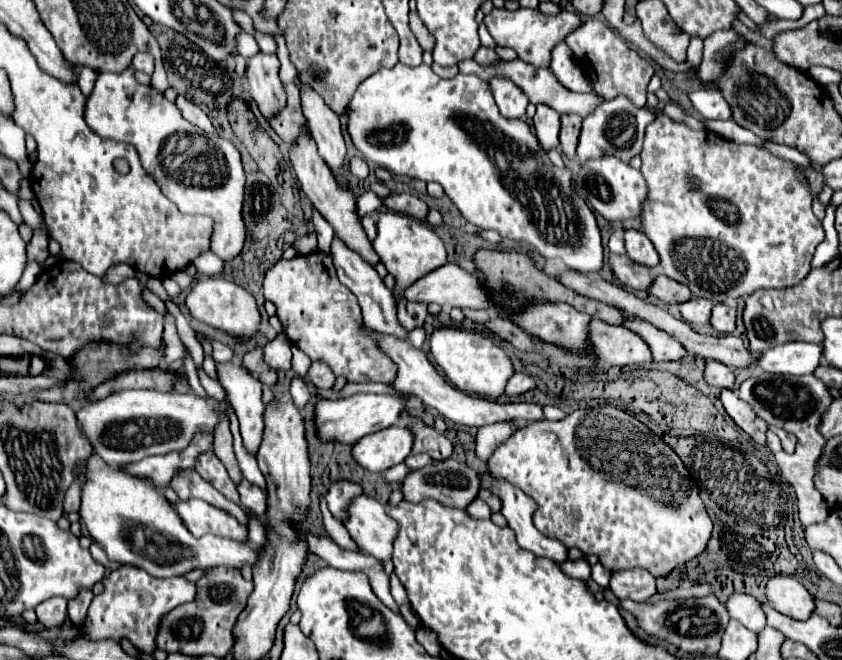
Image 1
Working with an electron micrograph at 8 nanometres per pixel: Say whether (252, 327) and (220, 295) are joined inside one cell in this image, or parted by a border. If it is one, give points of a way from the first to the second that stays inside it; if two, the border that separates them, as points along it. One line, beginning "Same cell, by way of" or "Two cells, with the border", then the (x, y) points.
Same cell, by way of (228, 320)

